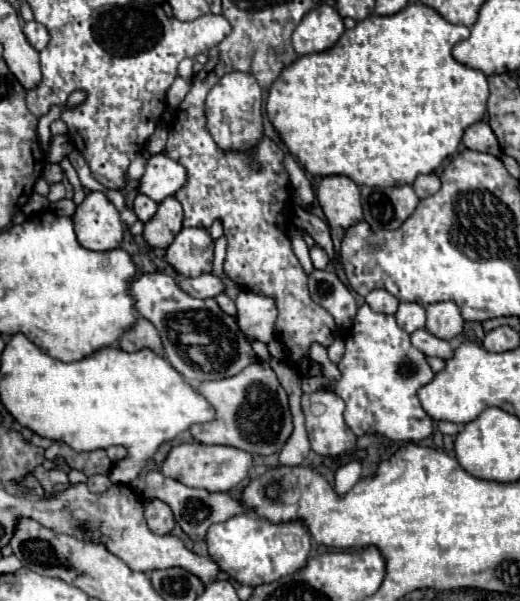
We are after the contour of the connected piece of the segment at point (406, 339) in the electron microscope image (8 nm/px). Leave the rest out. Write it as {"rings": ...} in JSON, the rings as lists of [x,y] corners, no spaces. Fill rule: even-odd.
{"rings":[[[363,304],[359,308],[353,328],[345,340],[345,356],[339,362],[339,372],[341,372],[341,378],[337,378],[337,380],[329,380],[325,376],[303,378],[303,392],[329,390],[329,392],[335,392],[337,396],[341,396],[345,400],[345,422],[357,436],[379,434],[379,436],[385,436],[395,442],[421,442],[427,436],[431,436],[433,420],[421,408],[417,392],[419,392],[419,388],[427,386],[435,378],[435,372],[431,370],[427,356],[421,354],[421,350],[417,350],[411,344],[411,336],[405,334],[405,330],[401,330],[397,326],[395,316],[373,312],[367,304]]]}

